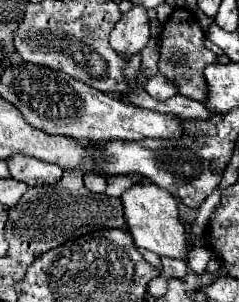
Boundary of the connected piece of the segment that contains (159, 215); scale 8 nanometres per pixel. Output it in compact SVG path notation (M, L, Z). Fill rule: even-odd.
M137 184L121 194L121 204L133 242L137 246L147 248L159 256L169 256L179 260L187 258L189 246L187 246L185 228L177 216L177 202L167 190L159 188L157 184Z

